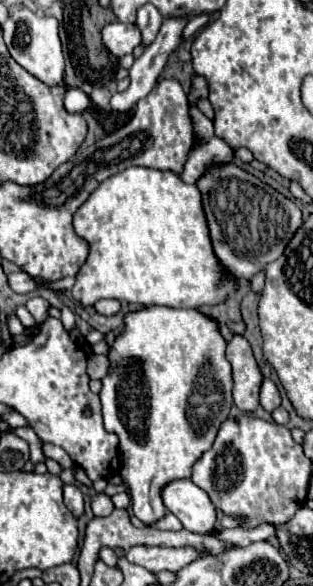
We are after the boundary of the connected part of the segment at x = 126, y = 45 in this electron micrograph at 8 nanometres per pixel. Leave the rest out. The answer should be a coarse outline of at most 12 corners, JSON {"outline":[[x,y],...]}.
{"outline":[[133,23],[103,27],[103,43],[113,55],[133,53],[141,31]]}

